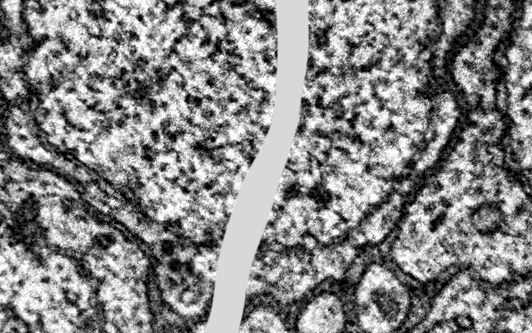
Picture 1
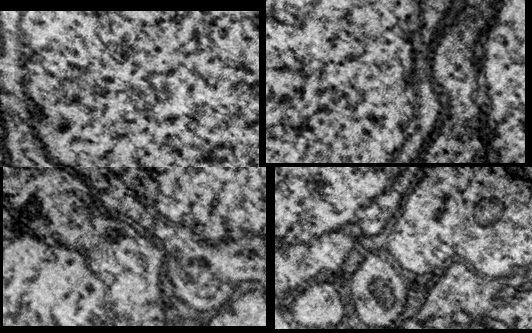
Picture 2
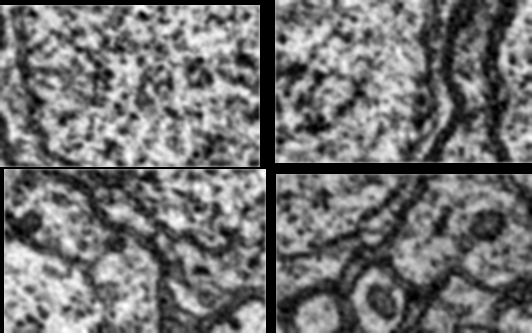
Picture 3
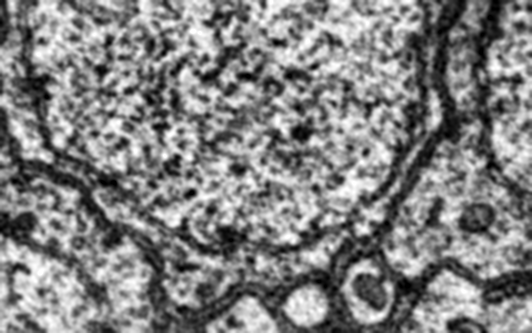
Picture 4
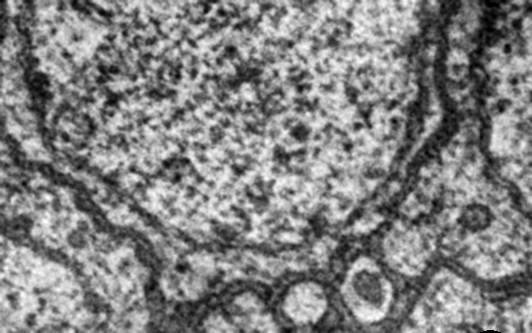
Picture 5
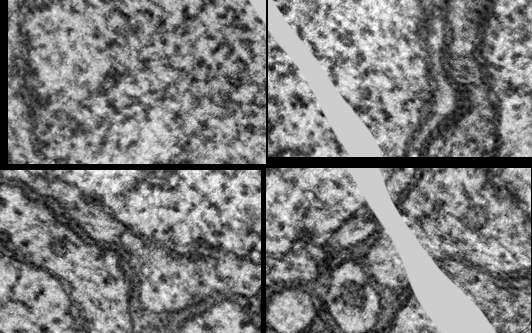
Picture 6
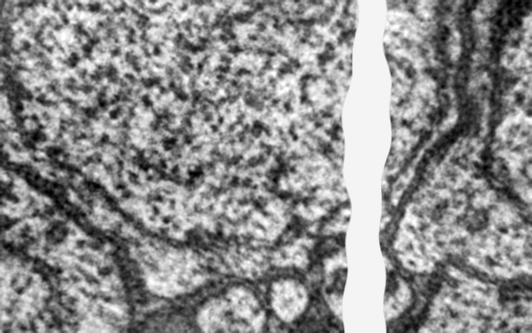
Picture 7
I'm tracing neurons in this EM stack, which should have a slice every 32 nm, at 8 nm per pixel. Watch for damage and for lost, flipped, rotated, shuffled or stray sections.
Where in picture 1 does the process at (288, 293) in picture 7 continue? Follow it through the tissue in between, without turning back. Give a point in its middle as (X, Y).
(322, 316)

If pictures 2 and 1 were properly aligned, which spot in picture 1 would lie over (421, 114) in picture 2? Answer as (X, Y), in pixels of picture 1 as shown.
(439, 121)

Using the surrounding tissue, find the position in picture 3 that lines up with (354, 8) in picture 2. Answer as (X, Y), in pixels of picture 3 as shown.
(370, 8)

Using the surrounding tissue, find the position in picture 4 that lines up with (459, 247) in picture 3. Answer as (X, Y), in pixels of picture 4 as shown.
(450, 240)

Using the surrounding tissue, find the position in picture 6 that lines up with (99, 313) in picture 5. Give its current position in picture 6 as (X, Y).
(85, 322)

